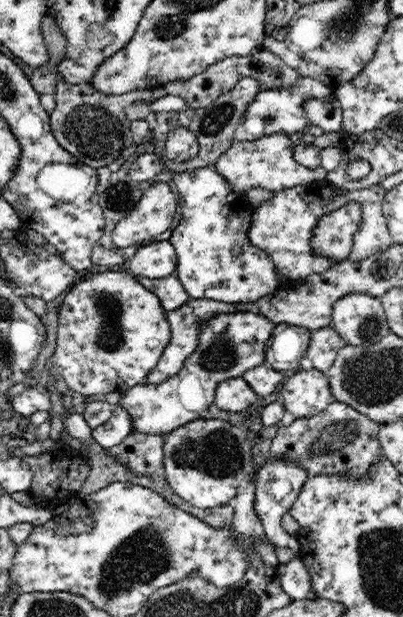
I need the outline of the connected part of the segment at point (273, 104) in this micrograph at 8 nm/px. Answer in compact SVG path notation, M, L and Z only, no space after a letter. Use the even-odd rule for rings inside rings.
M299 77L297 83L286 86L285 89L261 89L253 103L248 105L242 122L237 126L237 141L253 141L267 135L281 133L291 135L303 131L311 123L307 117L305 103L309 99L319 99L333 94L333 90L315 78Z

